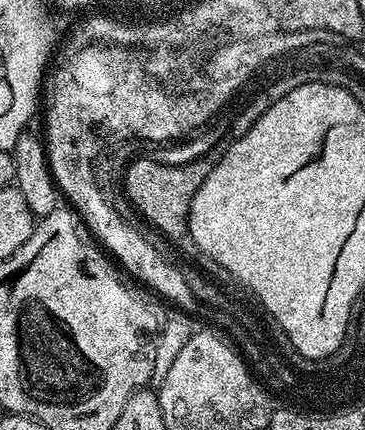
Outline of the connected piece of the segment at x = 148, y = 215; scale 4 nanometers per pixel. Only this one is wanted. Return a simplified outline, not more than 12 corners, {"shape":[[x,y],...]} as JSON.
{"shape":[[134,158],[122,190],[174,246],[197,254],[188,232],[194,193],[214,169]]}

